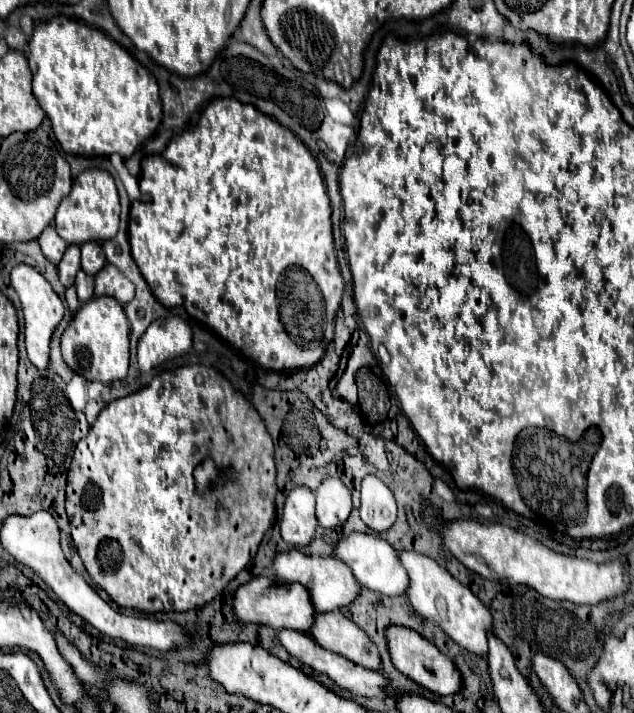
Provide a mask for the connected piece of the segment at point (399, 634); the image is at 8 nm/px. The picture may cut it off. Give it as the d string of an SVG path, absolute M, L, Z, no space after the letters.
M388 626L386 628L386 644L390 650L390 658L392 664L410 680L418 682L420 686L428 688L430 692L448 696L448 694L456 694L462 686L462 676L456 670L456 666L432 644L428 642L424 636L420 636L418 632L410 630L410 628L402 628L402 626Z

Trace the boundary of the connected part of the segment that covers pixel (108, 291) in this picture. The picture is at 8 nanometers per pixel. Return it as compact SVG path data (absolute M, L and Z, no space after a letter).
M106 264L100 274L96 274L96 296L112 296L120 304L126 304L134 298L134 284L120 272L116 266Z

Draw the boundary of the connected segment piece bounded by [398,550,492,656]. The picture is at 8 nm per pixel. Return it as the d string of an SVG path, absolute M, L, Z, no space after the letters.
M406 550L398 554L400 554L400 564L408 570L410 582L408 582L408 590L404 592L404 596L408 598L412 608L420 616L438 624L452 640L456 640L466 650L486 656L488 654L486 632L492 630L492 616L488 608L472 594L470 588L462 586L456 578L452 578L448 570L438 566L432 558L422 556L418 552L406 552Z

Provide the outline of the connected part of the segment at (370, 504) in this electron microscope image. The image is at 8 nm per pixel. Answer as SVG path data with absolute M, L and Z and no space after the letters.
M374 474L362 480L360 516L374 532L386 532L396 522L396 500L392 490Z

